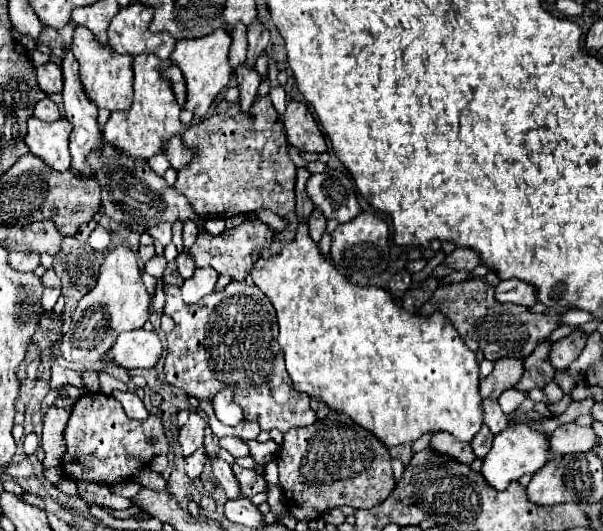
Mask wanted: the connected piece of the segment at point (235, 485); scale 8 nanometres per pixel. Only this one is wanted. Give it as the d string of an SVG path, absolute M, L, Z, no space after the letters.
M214 459L212 461L212 471L214 471L214 477L218 481L218 485L224 489L226 497L228 499L242 499L242 491L240 491L240 483L236 479L236 475L232 473L232 467L222 461L222 459Z

